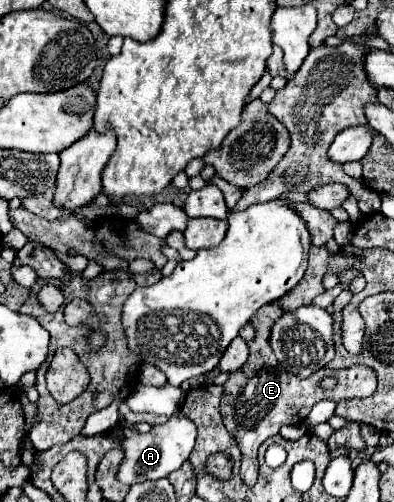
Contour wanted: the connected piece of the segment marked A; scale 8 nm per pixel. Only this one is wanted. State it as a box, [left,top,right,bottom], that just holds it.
[118,412,196,484]

